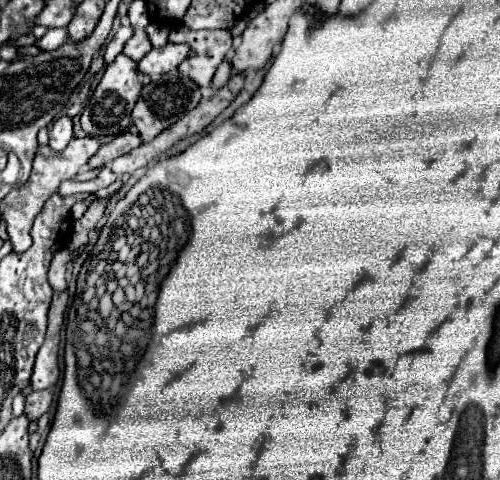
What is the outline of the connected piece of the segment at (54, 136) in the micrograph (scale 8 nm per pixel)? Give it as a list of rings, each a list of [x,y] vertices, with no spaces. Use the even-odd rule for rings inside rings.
[[[61,116],[49,130],[49,148],[59,152],[63,148],[67,148],[67,144],[71,142],[73,138],[73,124],[71,124],[71,118],[67,116]]]

